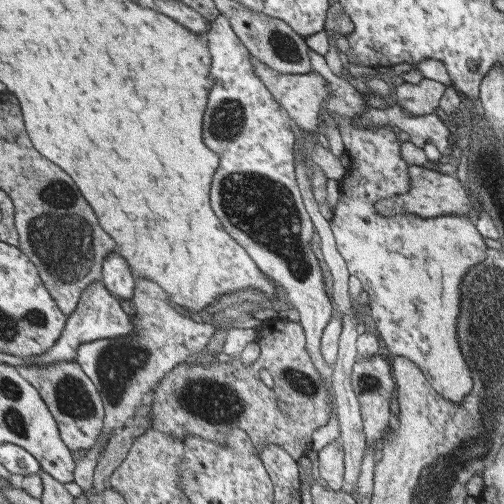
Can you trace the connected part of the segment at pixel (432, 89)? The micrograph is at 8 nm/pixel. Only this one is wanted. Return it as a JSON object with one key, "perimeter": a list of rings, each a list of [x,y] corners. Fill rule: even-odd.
{"perimeter":[[[422,78],[418,85],[403,82],[395,88],[395,96],[397,96],[395,106],[399,106],[411,116],[426,114],[438,106],[445,88],[443,84],[427,78]]]}

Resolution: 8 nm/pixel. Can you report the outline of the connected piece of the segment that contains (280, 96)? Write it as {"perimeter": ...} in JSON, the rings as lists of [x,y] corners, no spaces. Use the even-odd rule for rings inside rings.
{"perimeter":[[[253,57],[252,64],[253,68],[256,68],[256,75],[260,76],[261,82],[276,97],[277,102],[289,114],[289,118],[293,119],[295,125],[307,135],[317,131],[321,122],[319,115],[321,114],[321,110],[324,110],[324,107],[321,105],[328,99],[327,82],[317,72],[313,71],[301,75],[280,74],[275,70],[271,70],[269,66],[265,66],[264,63],[259,62],[255,57]]]}

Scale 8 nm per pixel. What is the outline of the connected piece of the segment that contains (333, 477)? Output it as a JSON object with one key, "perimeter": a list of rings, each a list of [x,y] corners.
{"perimeter":[[[332,440],[316,452],[317,476],[323,478],[327,483],[326,487],[329,486],[332,490],[344,488],[342,482],[344,473],[343,453],[339,440]]]}

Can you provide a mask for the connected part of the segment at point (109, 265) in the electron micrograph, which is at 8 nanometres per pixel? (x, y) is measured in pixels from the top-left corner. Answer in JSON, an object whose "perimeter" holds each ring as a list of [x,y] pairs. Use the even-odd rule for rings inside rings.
{"perimeter":[[[109,254],[101,270],[101,282],[105,290],[117,300],[130,299],[134,289],[134,279],[129,265],[119,254]]]}

